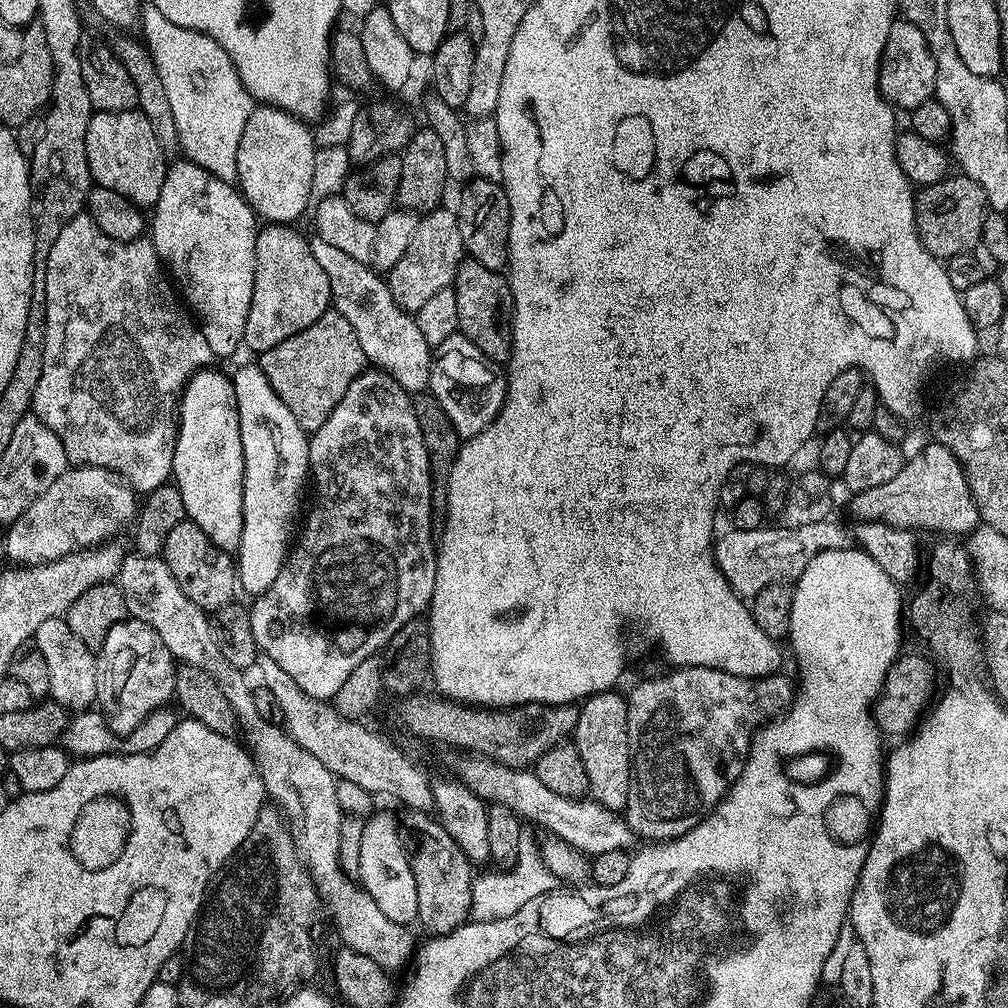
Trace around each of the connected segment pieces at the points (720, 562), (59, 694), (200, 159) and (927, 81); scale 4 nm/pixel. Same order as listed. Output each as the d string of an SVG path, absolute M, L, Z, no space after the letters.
M829 518L822 522L813 522L811 526L798 526L797 528L785 528L777 526L765 526L758 530L738 530L732 528L728 530L725 536L717 535L714 540L714 555L716 564L720 567L720 573L726 578L726 582L730 582L730 586L741 598L751 598L758 594L758 590L762 590L771 584L783 584L785 582L795 582L802 574L802 570L806 570L806 566L810 566L810 558L814 558L820 552L826 550L842 550L849 547L850 532L843 528L840 524L835 524L835 519Z
M55 616L42 626L38 626L34 637L34 646L46 658L46 670L50 673L50 690L48 696L67 710L88 710L97 703L98 670L96 669L96 652L76 637L70 630L67 619Z
M150 2L140 5L140 24L144 28L143 43L152 56L158 78L162 78L170 110L174 110L174 126L178 126L183 155L219 180L235 185L238 142L242 142L246 122L250 122L254 101L246 86L242 86L242 78L238 70L234 70L230 54L226 54L214 38L174 26L174 22L170 22L170 18Z
M903 18L893 20L886 46L880 59L880 92L897 109L911 110L936 95L936 59L928 49L926 34L914 22Z

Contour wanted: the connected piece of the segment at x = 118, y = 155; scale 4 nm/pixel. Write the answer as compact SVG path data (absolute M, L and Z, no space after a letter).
M139 110L130 112L97 112L93 111L90 126L86 126L86 158L90 166L93 181L106 190L114 190L122 194L122 198L130 198L141 210L151 209L162 194L162 182L166 171L166 153L160 148L158 138L154 138L154 126Z

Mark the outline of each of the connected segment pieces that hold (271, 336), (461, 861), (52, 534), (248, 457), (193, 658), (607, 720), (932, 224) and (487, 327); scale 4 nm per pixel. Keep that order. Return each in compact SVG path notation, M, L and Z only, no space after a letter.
M265 223L256 233L256 269L254 270L254 294L250 298L250 314L246 314L246 330L244 331L245 349L259 354L278 346L278 342L286 342L286 338L294 338L306 326L314 326L324 312L329 311L332 303L330 282L326 270L318 266L312 253L309 237L295 232L295 227L286 224Z
M435 819L432 820L417 822L416 832L420 837L416 840L416 849L411 849L410 852L412 873L418 890L416 920L428 934L447 936L452 929L460 927L469 919L474 865L443 825Z
M69 467L41 496L20 515L20 519L7 525L4 552L16 566L39 566L49 560L61 560L74 552L98 548L117 539L123 528L131 529L138 515L138 493L121 476L105 468Z
M259 363L244 364L230 379L238 406L238 422L242 434L244 459L244 493L242 494L242 538L234 556L241 589L255 598L274 586L274 578L288 559L292 523L300 508L300 495L309 483L309 433L298 426L298 418L290 414L290 406L274 394L274 386L262 374Z
M125 555L118 583L122 598L126 598L128 616L146 622L146 626L150 626L150 630L162 638L166 650L170 650L172 657L180 664L206 670L206 674L218 682L218 690L222 690L226 702L234 706L242 736L244 732L248 739L247 751L256 761L267 799L280 809L287 820L296 849L300 851L300 858L316 883L323 907L326 912L328 908L336 923L336 932L341 940L339 943L358 954L366 954L366 958L378 962L378 966L386 970L400 968L408 959L411 961L417 951L418 940L404 929L407 927L403 923L382 914L374 898L370 898L340 864L338 838L342 830L342 813L336 793L337 777L326 770L326 766L322 766L314 754L302 750L302 746L298 746L280 724L271 724L262 718L262 714L258 714L258 706L254 706L253 685L248 685L244 677L247 675L241 669L230 666L222 650L218 650L209 613L182 594L182 586L174 582L174 574L170 574L160 556Z
M616 690L599 692L583 701L583 703L579 705L580 713L578 714L578 722L576 723L576 729L572 731L570 740L571 743L575 744L578 754L581 755L582 763L586 768L586 777L589 778L588 791L591 799L597 800L602 806L606 806L606 810L623 813L628 807L628 799L630 798L630 786L632 785L632 755L630 754L630 738L628 737L628 702L623 695L620 697L618 693L619 691Z
M963 174L949 175L937 184L923 185L915 193L915 198L915 230L920 235L922 246L926 246L931 256L941 262L947 262L958 254L975 253L981 247L983 220L990 209L982 186L978 186L974 178Z
M465 258L456 271L454 281L458 298L459 331L486 358L504 366L512 357L512 288L508 285L507 275L482 266L482 262Z

